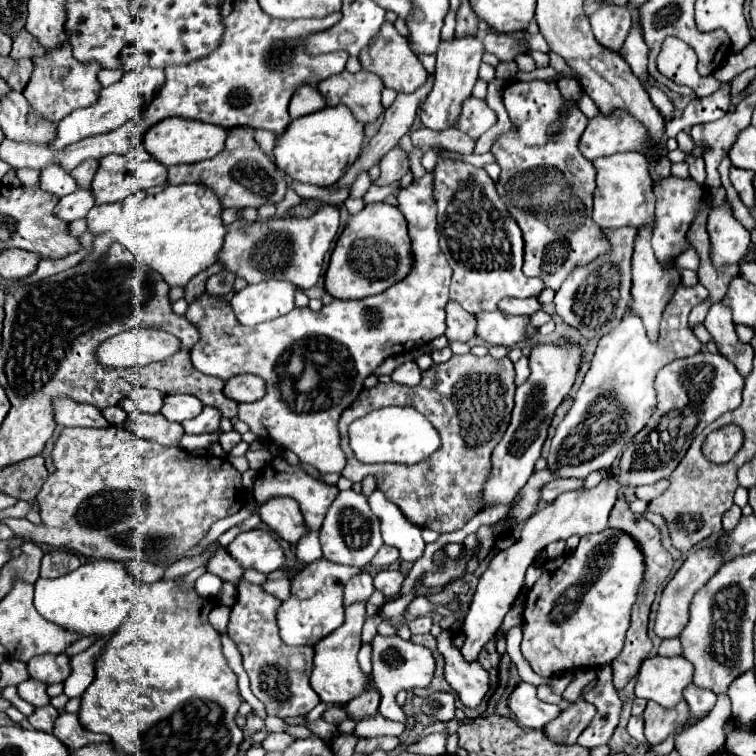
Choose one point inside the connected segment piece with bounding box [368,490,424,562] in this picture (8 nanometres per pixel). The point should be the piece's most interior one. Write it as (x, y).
(396, 530)

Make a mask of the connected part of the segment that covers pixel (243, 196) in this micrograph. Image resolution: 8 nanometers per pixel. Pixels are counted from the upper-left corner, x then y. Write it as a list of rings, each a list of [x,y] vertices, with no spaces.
[[[252,128],[232,130],[226,138],[226,148],[212,160],[202,160],[200,164],[186,164],[168,168],[168,184],[196,182],[214,188],[220,196],[224,208],[260,208],[264,204],[278,204],[286,194],[286,178],[282,172],[272,170],[268,156],[256,146]]]

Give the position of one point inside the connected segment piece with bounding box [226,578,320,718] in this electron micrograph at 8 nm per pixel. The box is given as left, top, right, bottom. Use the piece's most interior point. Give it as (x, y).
(279, 674)

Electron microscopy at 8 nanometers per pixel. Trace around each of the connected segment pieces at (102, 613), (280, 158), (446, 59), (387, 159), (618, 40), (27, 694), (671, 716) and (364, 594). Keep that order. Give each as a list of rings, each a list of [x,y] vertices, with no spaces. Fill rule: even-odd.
[[[114,560],[86,562],[60,578],[38,578],[34,586],[34,606],[48,622],[54,622],[68,632],[96,638],[106,638],[122,626],[136,596],[136,580],[126,572],[122,562]]]
[[[326,106],[320,112],[302,116],[292,120],[288,132],[280,140],[276,140],[274,156],[276,166],[286,172],[292,180],[314,184],[314,186],[330,186],[334,184],[348,166],[354,164],[356,156],[362,150],[364,140],[364,124],[358,122],[352,112],[344,106]]]
[[[452,36],[450,40],[442,40],[436,52],[436,72],[434,72],[434,88],[420,104],[422,124],[430,130],[444,130],[454,126],[456,114],[460,114],[460,104],[464,98],[472,94],[472,88],[478,78],[478,68],[482,64],[484,44],[480,36]]]
[[[396,146],[380,162],[380,176],[372,184],[376,184],[376,186],[388,186],[388,184],[400,180],[408,172],[408,168],[410,168],[410,162],[408,162],[406,152]]]
[[[602,2],[600,8],[590,16],[590,24],[596,40],[606,48],[618,52],[620,44],[624,44],[624,36],[628,36],[630,32],[632,14],[626,6]]]
[[[32,678],[18,684],[18,694],[20,694],[20,698],[24,698],[26,702],[30,702],[36,708],[42,708],[42,706],[50,704],[50,696],[46,694],[44,682],[36,682]]]
[[[684,700],[672,710],[660,708],[660,704],[656,704],[656,702],[648,702],[648,706],[644,710],[644,734],[650,744],[660,744],[672,732],[686,726],[688,720],[690,720],[690,712],[688,712],[688,704],[684,704]]]
[[[368,570],[352,576],[344,588],[344,604],[348,606],[352,600],[368,600],[374,592],[374,580]]]

